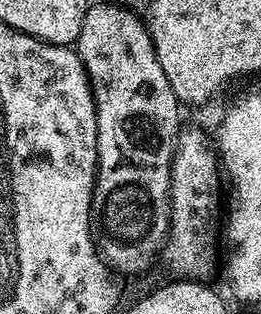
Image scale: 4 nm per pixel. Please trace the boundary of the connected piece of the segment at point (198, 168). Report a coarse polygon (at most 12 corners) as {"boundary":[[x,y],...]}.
{"boundary":[[184,126],[171,162],[161,263],[179,279],[215,271],[211,214],[221,164],[210,134]]}

